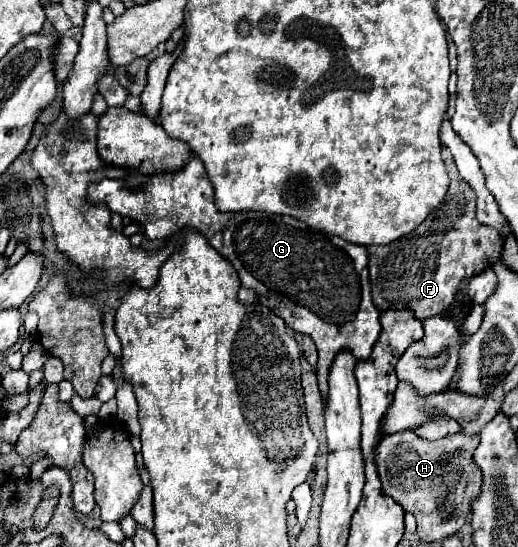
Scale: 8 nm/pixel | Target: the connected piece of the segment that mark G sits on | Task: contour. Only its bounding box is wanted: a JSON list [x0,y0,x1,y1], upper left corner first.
[90,156,380,404]

